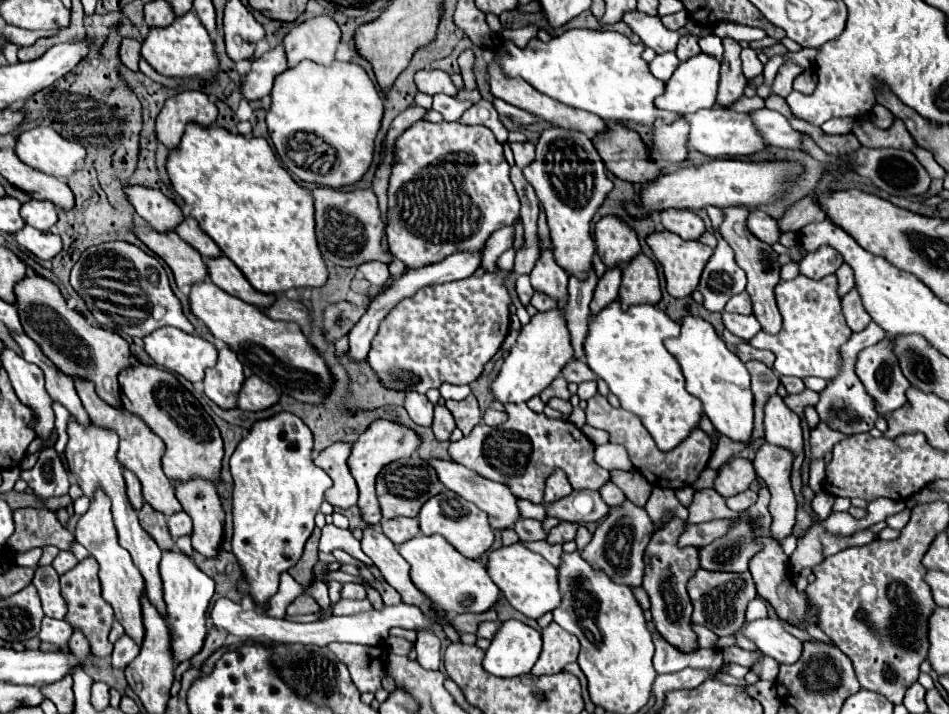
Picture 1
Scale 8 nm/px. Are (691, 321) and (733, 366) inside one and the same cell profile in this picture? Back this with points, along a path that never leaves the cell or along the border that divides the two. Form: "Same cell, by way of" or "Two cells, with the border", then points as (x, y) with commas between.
Same cell, by way of (726, 366)

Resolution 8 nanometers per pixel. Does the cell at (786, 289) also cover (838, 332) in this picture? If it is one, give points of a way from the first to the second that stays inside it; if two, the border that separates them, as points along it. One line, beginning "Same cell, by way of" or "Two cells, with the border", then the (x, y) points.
Same cell, by way of (807, 305), (818, 314)

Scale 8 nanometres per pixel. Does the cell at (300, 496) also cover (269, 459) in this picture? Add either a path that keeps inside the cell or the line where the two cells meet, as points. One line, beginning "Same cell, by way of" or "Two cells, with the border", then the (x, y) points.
Same cell, by way of (285, 476)

